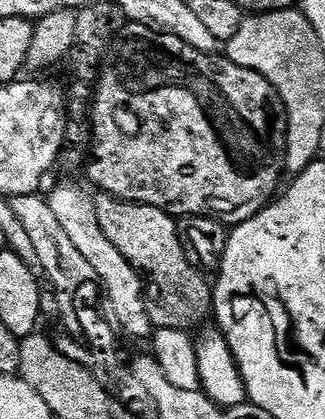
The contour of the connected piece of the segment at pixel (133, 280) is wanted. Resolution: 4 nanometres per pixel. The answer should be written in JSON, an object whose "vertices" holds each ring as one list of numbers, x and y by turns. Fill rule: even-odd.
{"vertices":[[64,182,68,184,58,185,48,196,51,210,57,215,62,230,70,237,70,242,81,251,82,256,93,267,102,283,103,293,110,307,111,315,118,325,119,331,136,340,147,341,153,335,154,325,148,313,146,288,143,277,122,257,118,248,114,246,106,234,102,233,98,223,97,208,92,194,76,185,76,182],[120,323,120,324,119,324],[124,331,124,332,123,332]]}

